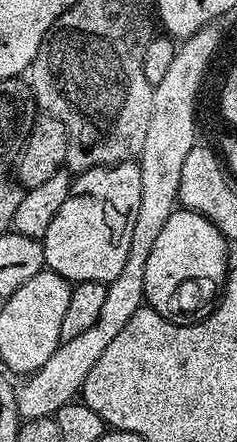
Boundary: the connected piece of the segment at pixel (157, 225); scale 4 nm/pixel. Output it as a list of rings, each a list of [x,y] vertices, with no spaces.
[[[208,26],[180,42],[174,62],[166,72],[166,77],[162,83],[154,86],[151,127],[147,131],[146,142],[139,158],[141,166],[139,215],[135,223],[135,231],[131,231],[131,247],[127,255],[127,263],[123,263],[123,271],[119,271],[119,275],[115,275],[115,279],[111,279],[105,285],[103,311],[99,313],[99,319],[95,323],[91,323],[91,327],[87,327],[87,331],[75,335],[75,339],[62,341],[61,346],[55,351],[55,355],[51,355],[51,359],[47,359],[47,363],[43,363],[43,367],[39,367],[22,380],[25,382],[22,383],[21,389],[19,385],[16,390],[18,418],[30,421],[31,419],[53,417],[59,411],[59,407],[68,405],[70,401],[74,400],[80,394],[91,367],[95,367],[95,363],[99,363],[99,355],[103,355],[103,351],[107,351],[107,347],[111,344],[111,339],[115,339],[115,335],[119,335],[119,331],[123,331],[123,327],[127,327],[127,319],[131,319],[131,315],[135,315],[135,311],[139,311],[143,307],[145,301],[143,274],[147,271],[147,255],[151,255],[151,247],[155,247],[155,239],[159,239],[159,234],[163,232],[163,223],[167,223],[167,219],[171,219],[171,215],[178,208],[177,196],[179,195],[179,179],[183,179],[183,162],[197,144],[195,101],[201,83],[208,74],[205,69],[205,61],[213,49],[213,47],[205,47],[205,45],[213,45],[213,43],[215,43],[215,35],[211,33]]]

